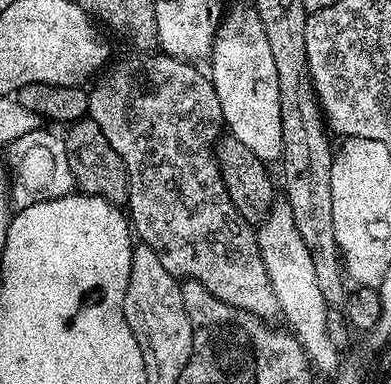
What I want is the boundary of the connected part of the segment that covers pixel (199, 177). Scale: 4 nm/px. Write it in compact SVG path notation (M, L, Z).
M139 52L134 55L136 58L123 58L120 62L115 63L112 61L98 75L99 83L93 88L90 87L87 95L87 114L99 125L101 132L105 132L105 140L109 140L109 144L113 144L113 152L117 152L117 156L123 158L127 169L129 196L125 206L129 211L129 221L133 227L134 237L142 245L153 248L153 252L157 252L157 260L161 260L165 272L172 274L176 280L190 280L201 284L217 300L228 302L229 305L236 306L239 310L250 314L256 314L264 320L278 319L280 317L279 304L277 296L274 295L273 288L270 286L269 273L265 270L265 263L261 258L261 248L258 246L256 231L253 229L252 223L246 222L237 212L237 208L233 208L233 204L229 200L229 192L225 188L225 180L221 180L221 172L215 159L214 145L224 133L225 123L221 112L221 100L217 100L217 92L213 88L211 79L204 71L203 74L199 71L198 65L182 62L179 58L168 58L162 52L151 53Z

